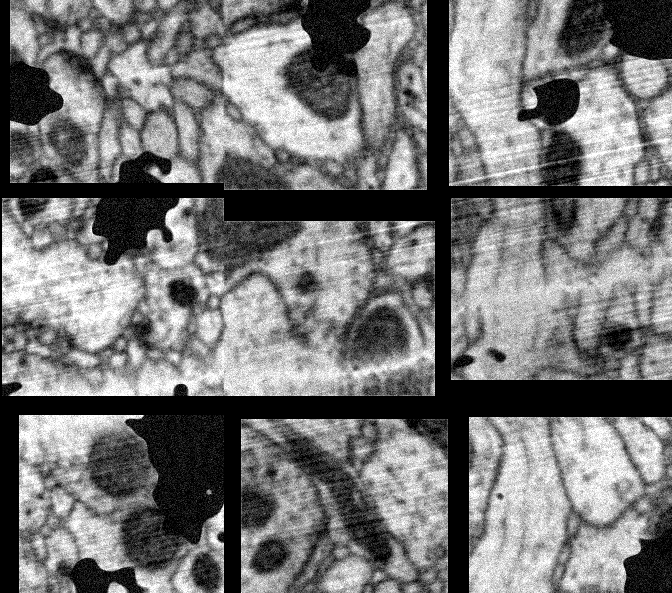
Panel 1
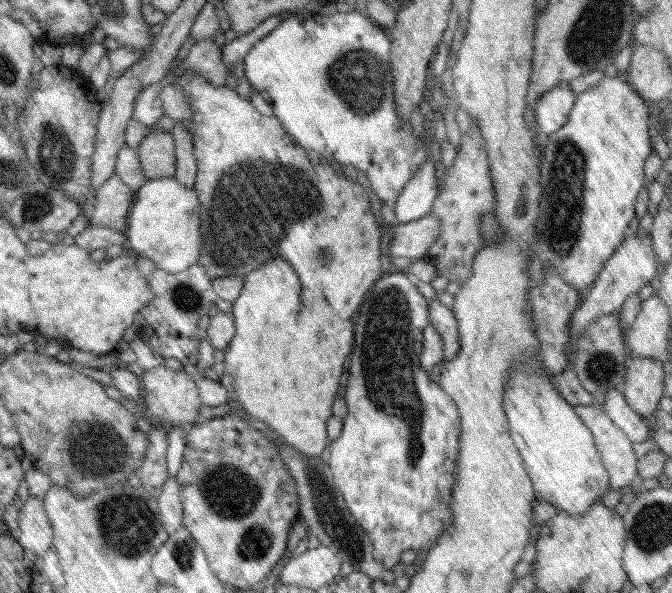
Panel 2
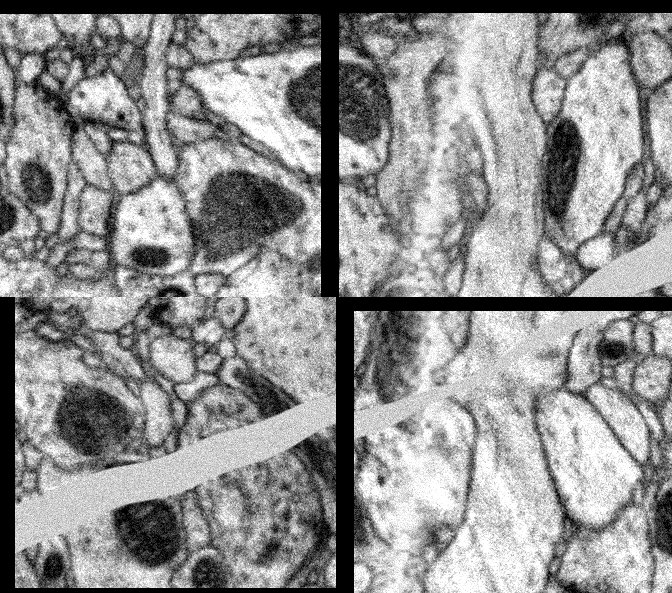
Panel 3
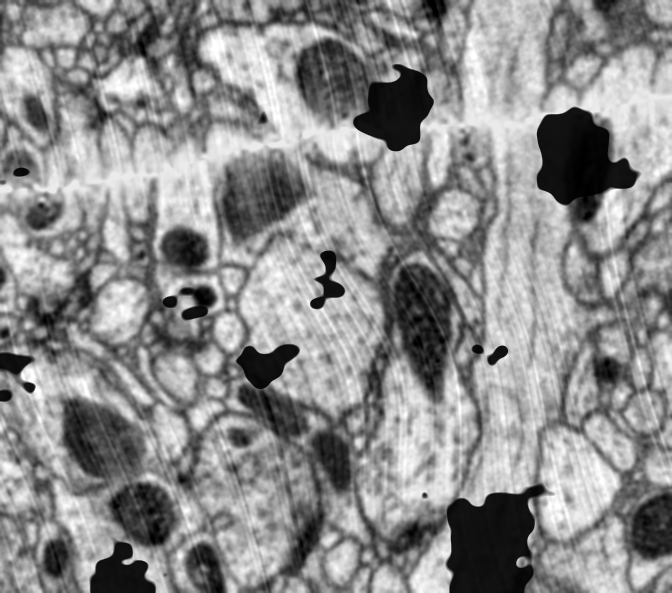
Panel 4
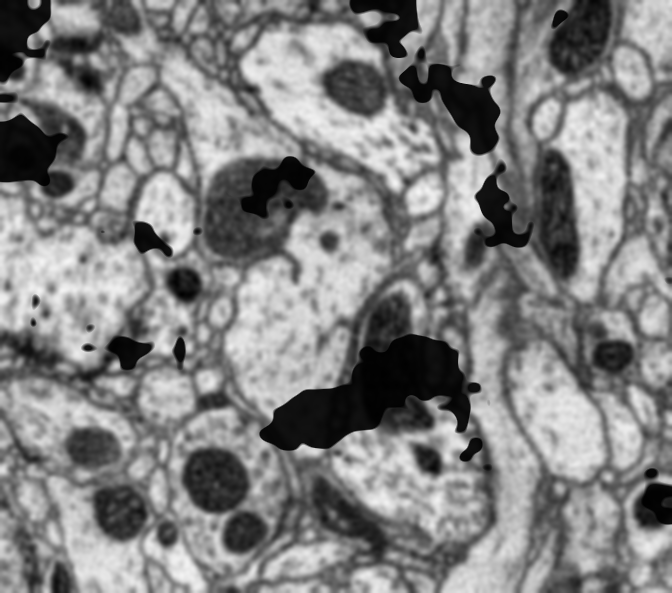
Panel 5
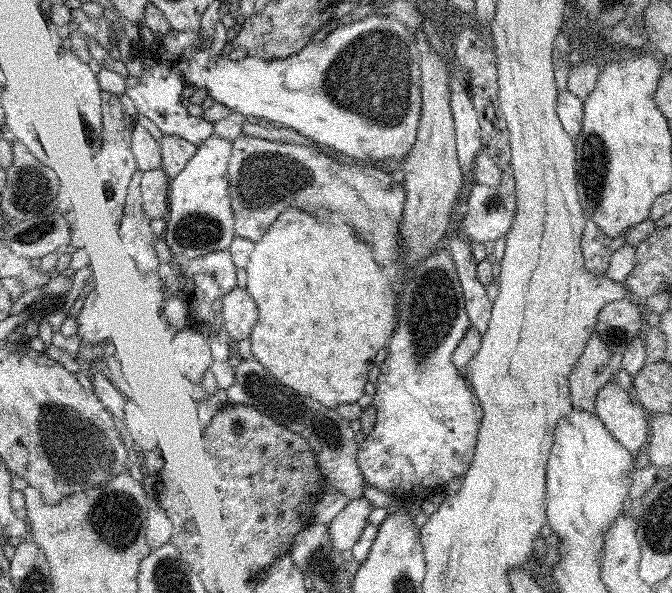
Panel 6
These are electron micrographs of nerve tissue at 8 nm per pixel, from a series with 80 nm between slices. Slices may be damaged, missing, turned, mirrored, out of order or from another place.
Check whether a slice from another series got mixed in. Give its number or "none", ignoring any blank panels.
none

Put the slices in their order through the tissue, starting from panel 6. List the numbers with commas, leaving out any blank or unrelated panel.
6, 4, 3, 1, 2, 5

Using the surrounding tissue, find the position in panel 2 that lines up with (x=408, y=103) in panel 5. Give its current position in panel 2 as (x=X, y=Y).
(x=411, y=94)

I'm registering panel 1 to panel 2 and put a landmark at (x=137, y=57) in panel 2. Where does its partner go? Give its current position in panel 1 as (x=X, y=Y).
(x=136, y=45)

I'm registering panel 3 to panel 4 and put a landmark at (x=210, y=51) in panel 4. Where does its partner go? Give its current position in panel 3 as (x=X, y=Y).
(x=186, y=83)

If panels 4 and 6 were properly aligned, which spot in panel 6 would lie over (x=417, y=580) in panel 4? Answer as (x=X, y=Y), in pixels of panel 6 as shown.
(x=428, y=536)

